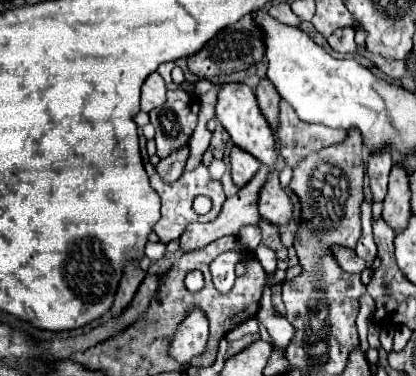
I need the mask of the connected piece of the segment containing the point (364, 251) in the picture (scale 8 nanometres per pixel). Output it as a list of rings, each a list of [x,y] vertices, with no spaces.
[[[366,200],[361,205],[361,221],[362,221],[362,237],[358,239],[356,245],[356,255],[362,257],[366,263],[374,261],[376,257],[376,245],[374,245],[373,231],[372,231],[372,205]]]

